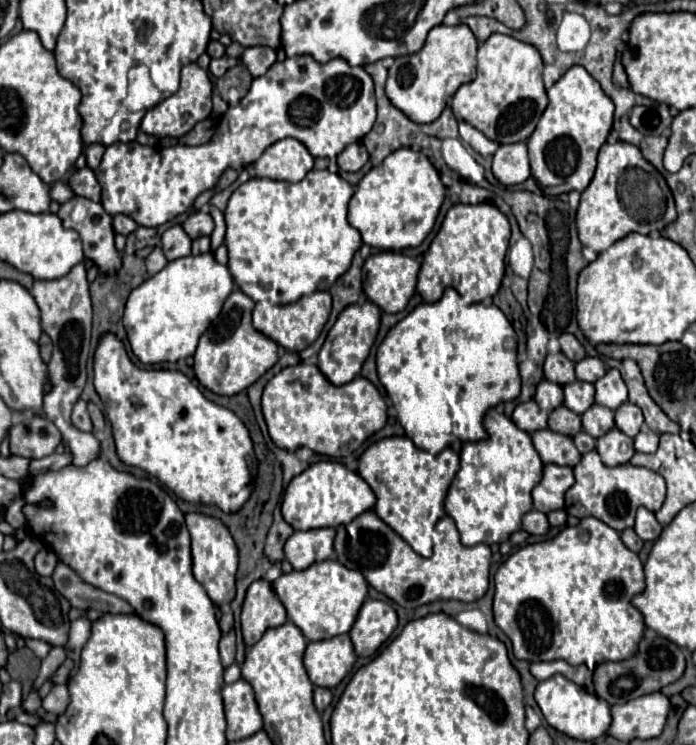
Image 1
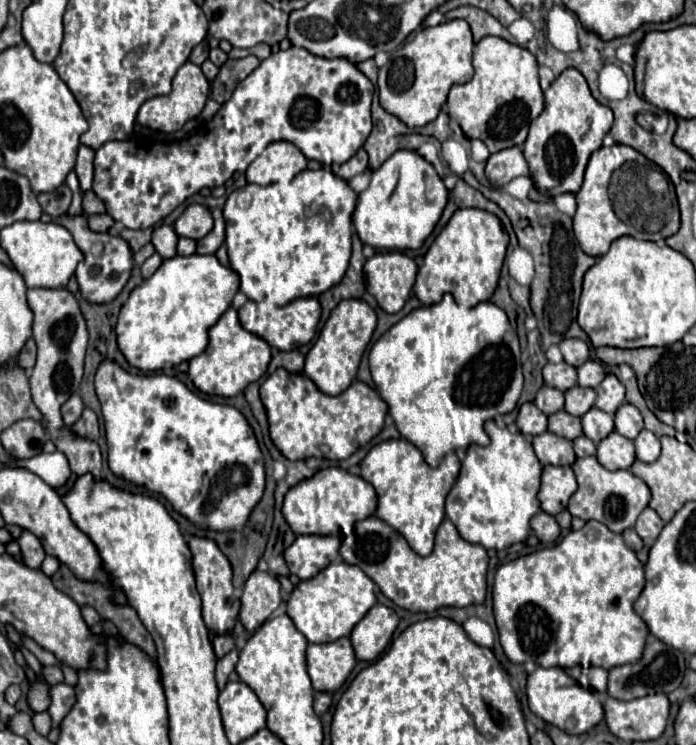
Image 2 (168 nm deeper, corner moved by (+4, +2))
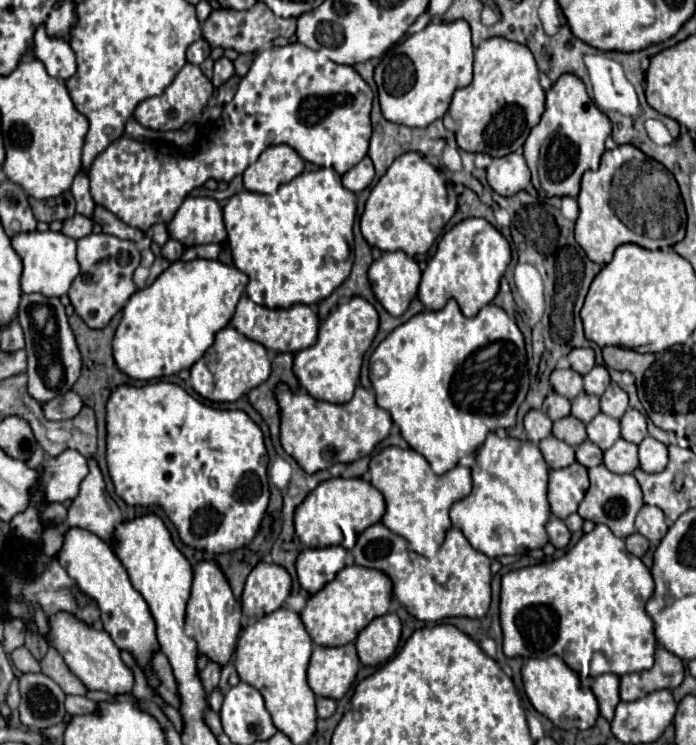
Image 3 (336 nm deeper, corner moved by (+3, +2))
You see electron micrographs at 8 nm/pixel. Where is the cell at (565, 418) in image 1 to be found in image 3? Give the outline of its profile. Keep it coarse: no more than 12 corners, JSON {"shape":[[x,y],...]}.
{"shape":[[574,416],[556,420],[552,434],[578,446],[586,440],[584,424]]}

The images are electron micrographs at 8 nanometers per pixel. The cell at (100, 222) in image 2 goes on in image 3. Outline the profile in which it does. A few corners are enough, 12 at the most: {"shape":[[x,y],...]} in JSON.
{"shape":[[74,214],[64,222],[62,232],[70,238],[92,234],[94,222]]}

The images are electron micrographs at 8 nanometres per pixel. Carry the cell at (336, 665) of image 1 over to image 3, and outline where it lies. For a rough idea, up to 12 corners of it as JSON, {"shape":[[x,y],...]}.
{"shape":[[354,644],[314,646],[308,684],[338,700],[360,660]]}

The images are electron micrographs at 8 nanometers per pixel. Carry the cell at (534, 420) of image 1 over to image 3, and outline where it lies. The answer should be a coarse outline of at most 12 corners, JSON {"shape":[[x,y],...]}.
{"shape":[[530,410],[524,416],[528,440],[538,444],[550,436],[552,420]]}

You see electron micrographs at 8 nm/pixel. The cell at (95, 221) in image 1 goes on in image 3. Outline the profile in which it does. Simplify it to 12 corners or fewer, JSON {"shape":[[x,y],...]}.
{"shape":[[110,234],[78,240],[70,302],[104,328],[136,292],[140,252]]}

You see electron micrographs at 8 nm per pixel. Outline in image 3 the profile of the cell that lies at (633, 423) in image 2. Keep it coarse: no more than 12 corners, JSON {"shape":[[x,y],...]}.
{"shape":[[634,408],[622,416],[622,438],[640,444],[646,418]]}

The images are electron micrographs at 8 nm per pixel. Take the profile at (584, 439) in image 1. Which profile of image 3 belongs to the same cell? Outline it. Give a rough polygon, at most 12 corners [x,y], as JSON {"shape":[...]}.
{"shape":[[590,440],[576,448],[576,460],[586,468],[602,464],[602,450]]}

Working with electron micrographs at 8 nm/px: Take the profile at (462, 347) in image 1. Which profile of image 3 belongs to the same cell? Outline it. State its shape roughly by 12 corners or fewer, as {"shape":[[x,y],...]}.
{"shape":[[454,300],[370,360],[376,404],[436,474],[512,428],[524,336]]}

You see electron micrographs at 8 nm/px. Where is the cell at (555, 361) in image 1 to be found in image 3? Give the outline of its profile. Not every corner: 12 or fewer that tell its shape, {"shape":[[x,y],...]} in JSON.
{"shape":[[556,368],[550,374],[550,384],[568,400],[582,392],[582,376]]}

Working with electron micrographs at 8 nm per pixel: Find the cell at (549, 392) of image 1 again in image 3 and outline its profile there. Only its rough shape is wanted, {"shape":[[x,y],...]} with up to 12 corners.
{"shape":[[558,392],[546,396],[540,410],[552,420],[570,414],[570,400]]}

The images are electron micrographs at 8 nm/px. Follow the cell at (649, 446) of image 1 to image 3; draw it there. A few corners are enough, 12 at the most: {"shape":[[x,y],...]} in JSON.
{"shape":[[646,436],[640,446],[640,468],[648,474],[662,472],[668,450]]}

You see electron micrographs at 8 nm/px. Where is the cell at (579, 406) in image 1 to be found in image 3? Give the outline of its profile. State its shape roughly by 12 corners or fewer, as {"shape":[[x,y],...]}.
{"shape":[[582,392],[572,400],[572,416],[590,422],[600,412],[598,396]]}

